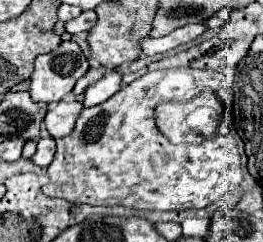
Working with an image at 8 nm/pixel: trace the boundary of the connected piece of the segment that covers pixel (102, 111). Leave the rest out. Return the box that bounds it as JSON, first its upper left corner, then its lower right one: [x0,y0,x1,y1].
[42,68,242,210]

